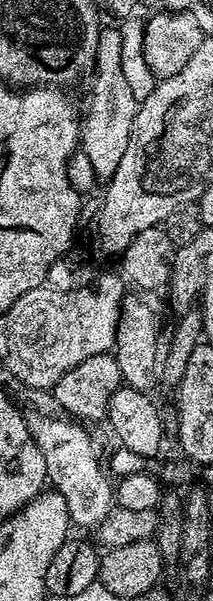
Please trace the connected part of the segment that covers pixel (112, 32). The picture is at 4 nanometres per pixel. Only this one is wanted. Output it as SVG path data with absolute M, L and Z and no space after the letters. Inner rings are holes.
M117 27L101 29L98 50L95 51L93 78L88 114L81 123L80 150L92 163L97 179L109 180L126 154L133 120L139 108L139 101L134 98L130 83L123 73L122 36Z

